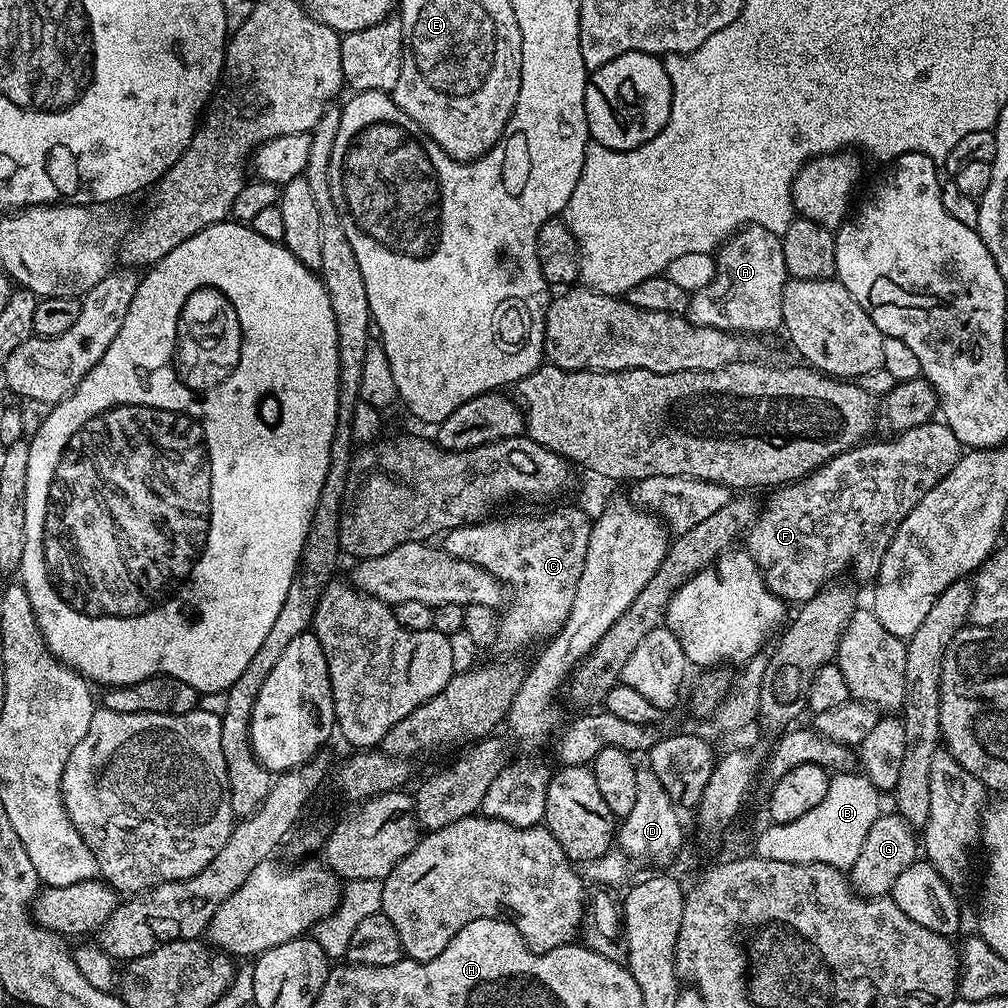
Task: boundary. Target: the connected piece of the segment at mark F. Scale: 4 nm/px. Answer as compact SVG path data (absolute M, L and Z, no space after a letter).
M929 422L922 426L914 426L910 430L893 435L888 439L892 440L880 440L877 444L861 442L856 447L850 449L849 452L843 452L832 460L828 460L821 468L817 468L816 471L811 472L803 480L797 480L795 484L785 484L777 487L769 495L773 496L769 498L768 505L764 504L759 509L759 516L746 532L746 540L748 538L746 550L754 558L754 562L760 568L760 573L764 576L766 586L775 596L779 596L785 602L809 600L814 598L814 594L818 594L837 578L843 577L840 575L847 568L852 568L853 574L860 580L875 581L878 570L882 566L882 558L886 558L888 544L894 538L898 526L902 526L902 522L908 517L910 510L914 510L914 506L918 506L918 502L922 502L922 498L926 498L926 494L930 490L934 490L934 486L938 486L938 482L942 482L942 478L946 478L946 474L950 474L950 470L954 470L954 466L960 461L962 455L962 445L958 442L958 438L954 438L954 430L950 430L948 425L943 422Z

